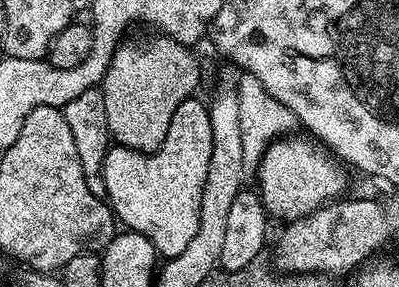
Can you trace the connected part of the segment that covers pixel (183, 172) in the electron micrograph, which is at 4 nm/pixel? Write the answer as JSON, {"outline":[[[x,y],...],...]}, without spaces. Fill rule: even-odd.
{"outline":[[[193,98],[174,110],[166,142],[156,152],[109,147],[104,159],[106,197],[117,221],[127,231],[142,234],[161,257],[182,254],[198,234],[198,210],[206,170],[210,170],[212,131],[208,104]]]}

